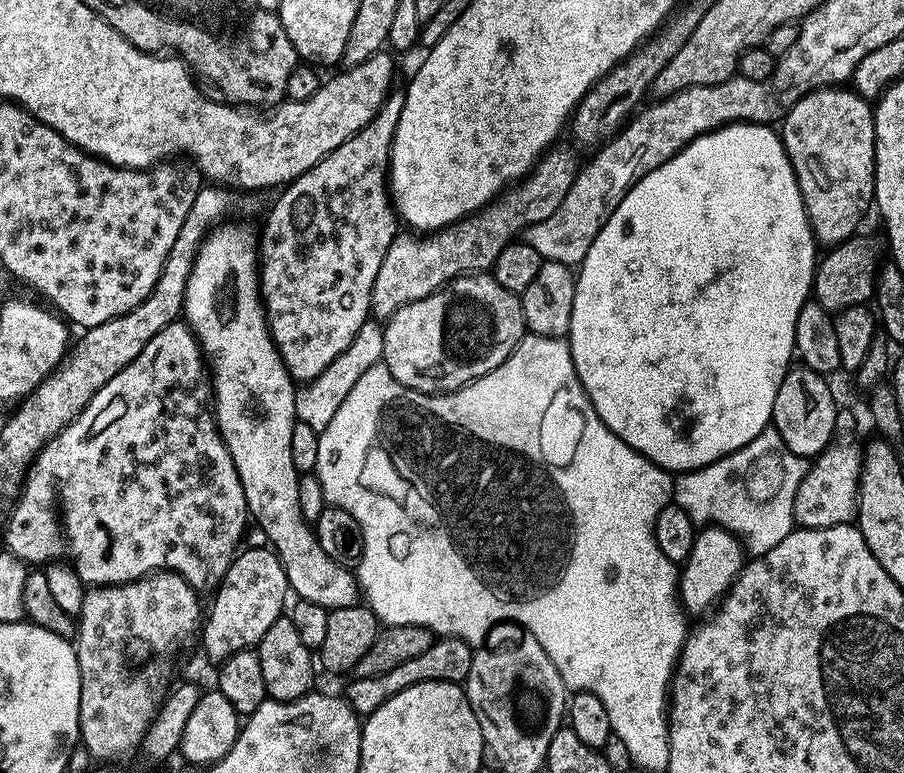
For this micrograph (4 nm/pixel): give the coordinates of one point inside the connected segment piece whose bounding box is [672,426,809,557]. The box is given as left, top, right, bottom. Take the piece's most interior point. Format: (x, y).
(750, 493)

